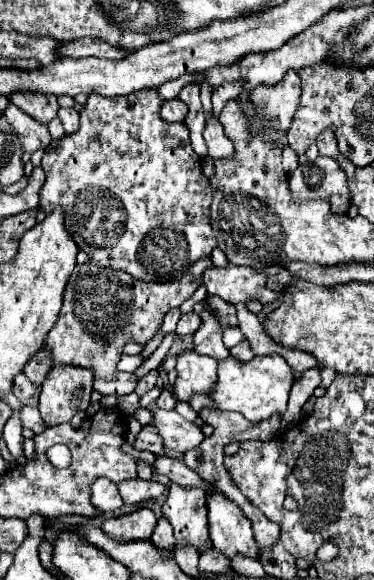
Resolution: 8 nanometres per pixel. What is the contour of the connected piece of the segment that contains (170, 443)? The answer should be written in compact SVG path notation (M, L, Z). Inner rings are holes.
M154 409L152 411L152 425L158 429L164 447L174 449L174 451L188 451L202 441L202 431L190 421L184 421L176 411L166 411L166 409Z

